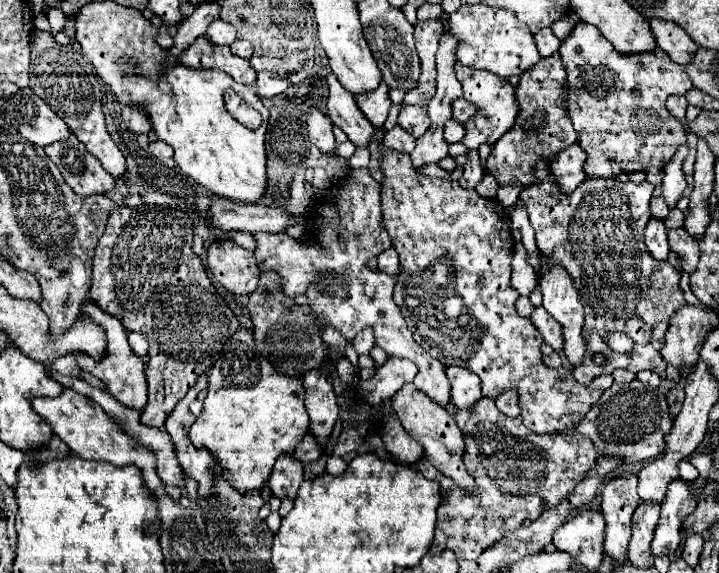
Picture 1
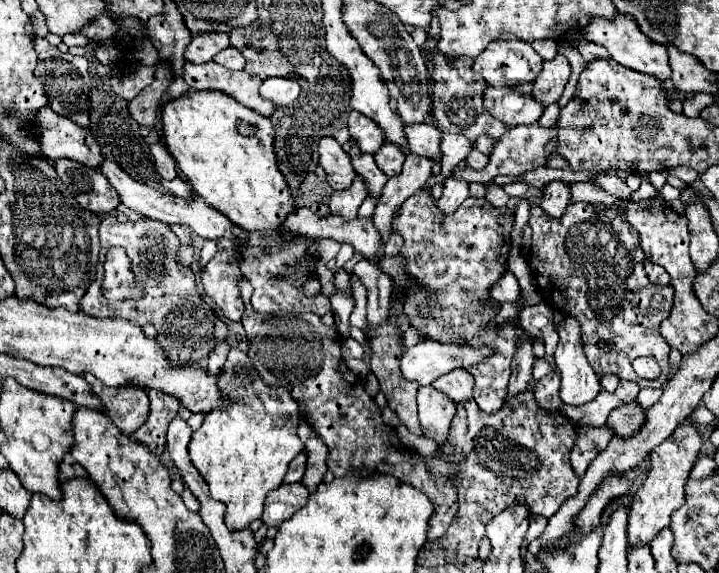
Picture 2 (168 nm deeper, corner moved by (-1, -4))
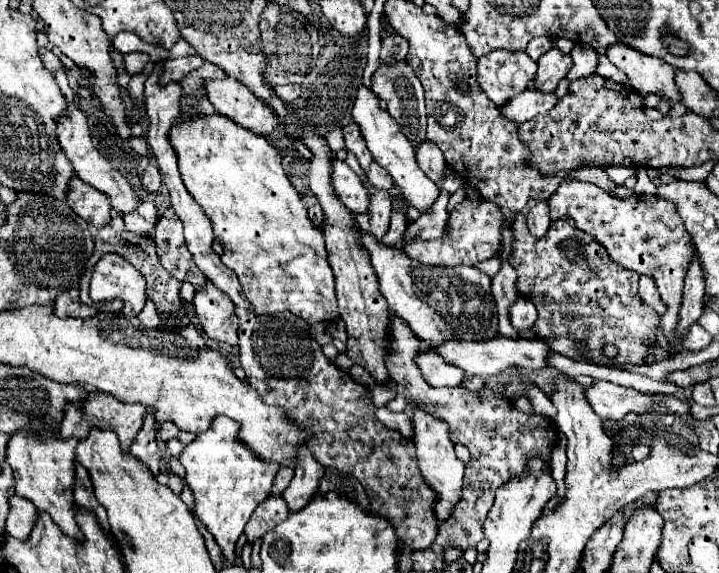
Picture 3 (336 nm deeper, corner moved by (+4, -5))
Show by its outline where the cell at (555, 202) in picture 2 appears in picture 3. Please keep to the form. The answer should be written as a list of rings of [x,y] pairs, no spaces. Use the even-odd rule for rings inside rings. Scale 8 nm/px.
[[[538,201],[530,211],[528,211],[528,227],[530,233],[536,237],[542,237],[546,229],[550,227],[550,207],[548,201]]]

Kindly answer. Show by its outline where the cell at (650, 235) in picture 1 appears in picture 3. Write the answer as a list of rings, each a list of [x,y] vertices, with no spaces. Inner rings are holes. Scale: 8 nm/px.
[[[642,275],[640,277],[640,289],[638,289],[638,295],[654,309],[662,315],[664,311],[664,305],[662,305],[662,299],[658,297],[658,289],[656,289],[656,283],[654,283],[654,277],[650,275]]]

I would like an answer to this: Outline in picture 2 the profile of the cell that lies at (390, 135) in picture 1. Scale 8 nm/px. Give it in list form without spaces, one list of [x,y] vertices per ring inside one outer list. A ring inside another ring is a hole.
[[[383,144],[379,148],[379,152],[375,154],[375,162],[379,166],[379,170],[385,172],[385,176],[397,176],[403,168],[403,160],[405,156],[401,154],[399,148],[395,148],[393,144]]]

